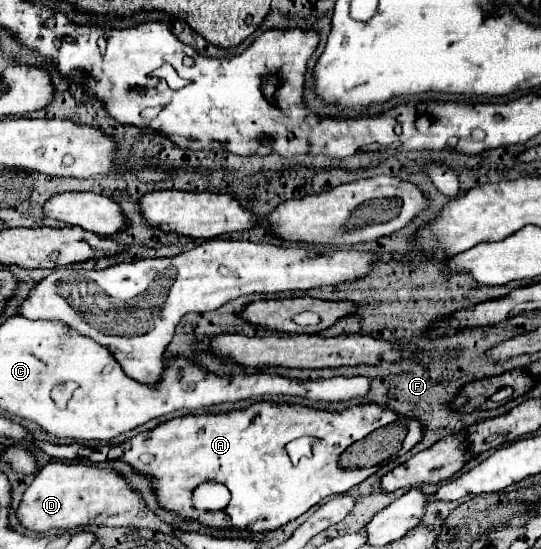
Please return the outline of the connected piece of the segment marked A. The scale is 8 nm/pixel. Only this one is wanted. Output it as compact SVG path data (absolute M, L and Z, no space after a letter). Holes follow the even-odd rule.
M255 403L241 411L231 413L219 413L219 415L185 415L179 419L171 419L167 423L157 425L155 429L147 433L139 433L133 439L125 441L125 461L135 467L135 471L143 477L151 477L153 493L157 497L157 503L173 513L175 517L183 515L195 515L189 503L189 495L193 487L205 479L217 479L227 483L231 491L231 503L227 511L231 513L231 521L235 523L235 529L245 529L251 533L267 533L283 527L285 523L297 519L305 511L309 511L319 501L335 495L345 493L353 485L365 481L369 475L377 471L377 467L371 469L339 469L339 455L355 441L363 439L371 431L389 425L397 421L397 413L389 409L381 409L377 405L355 405L345 409L343 413L329 413L329 411L317 411L307 409L299 405L273 405L273 403ZM299 437L317 437L319 443L313 447L313 475L301 475L295 465L291 465L289 457L285 455L285 445Z

